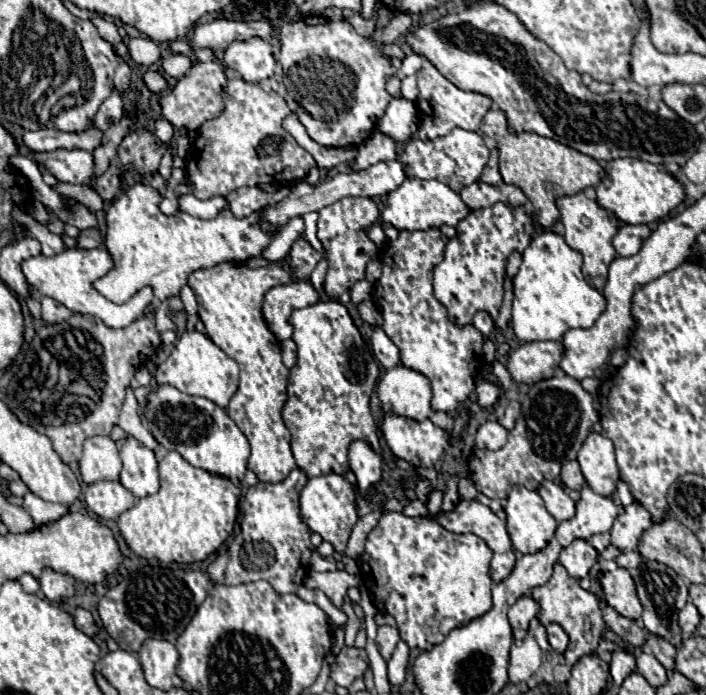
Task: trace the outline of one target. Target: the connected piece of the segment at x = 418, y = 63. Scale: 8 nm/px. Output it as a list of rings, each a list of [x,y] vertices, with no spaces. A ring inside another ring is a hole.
[[[410,52],[410,54],[406,54],[406,56],[404,56],[400,72],[402,72],[402,76],[416,74],[416,72],[426,64],[426,62],[428,62],[428,60],[426,60],[424,56],[420,56],[420,54],[416,54],[416,52]]]

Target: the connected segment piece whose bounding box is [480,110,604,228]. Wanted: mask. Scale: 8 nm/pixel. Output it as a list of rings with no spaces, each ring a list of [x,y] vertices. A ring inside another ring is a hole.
[[[490,110],[484,116],[480,130],[498,142],[500,174],[504,182],[522,188],[526,198],[534,204],[538,224],[544,228],[552,228],[558,222],[560,210],[556,208],[556,200],[560,196],[572,196],[588,186],[598,186],[604,178],[604,168],[594,158],[552,138],[544,138],[530,132],[512,132],[502,110]]]

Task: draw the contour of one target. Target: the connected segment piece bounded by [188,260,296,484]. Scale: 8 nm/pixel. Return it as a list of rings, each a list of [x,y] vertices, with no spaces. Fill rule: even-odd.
[[[234,260],[220,262],[212,268],[200,268],[188,276],[188,286],[196,294],[198,314],[206,326],[206,334],[240,366],[240,386],[226,410],[250,442],[252,454],[248,458],[248,468],[258,480],[272,484],[282,482],[290,470],[296,468],[296,462],[290,452],[290,432],[282,422],[290,370],[282,362],[280,342],[264,322],[262,298],[270,288],[288,282],[292,282],[290,272],[278,264],[250,268],[246,262]]]

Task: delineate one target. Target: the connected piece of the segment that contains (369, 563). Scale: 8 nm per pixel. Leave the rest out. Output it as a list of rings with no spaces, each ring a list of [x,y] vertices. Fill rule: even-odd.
[[[384,512],[378,526],[368,534],[366,548],[360,558],[360,574],[374,600],[396,620],[402,640],[410,648],[428,650],[434,644],[440,644],[452,628],[464,626],[492,608],[492,580],[488,576],[490,558],[490,548],[474,534],[448,532],[434,518],[408,518],[398,512]],[[434,616],[438,622],[432,622]]]

